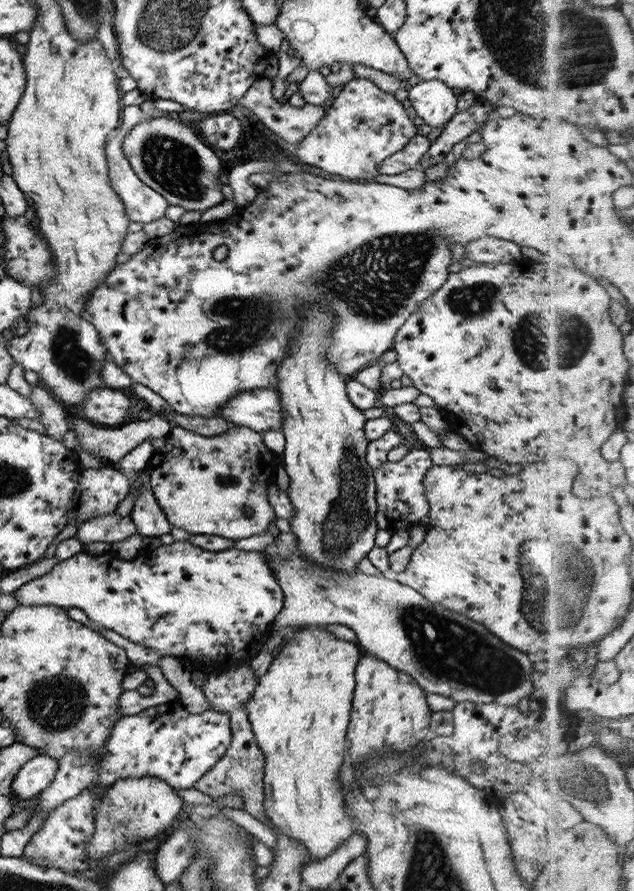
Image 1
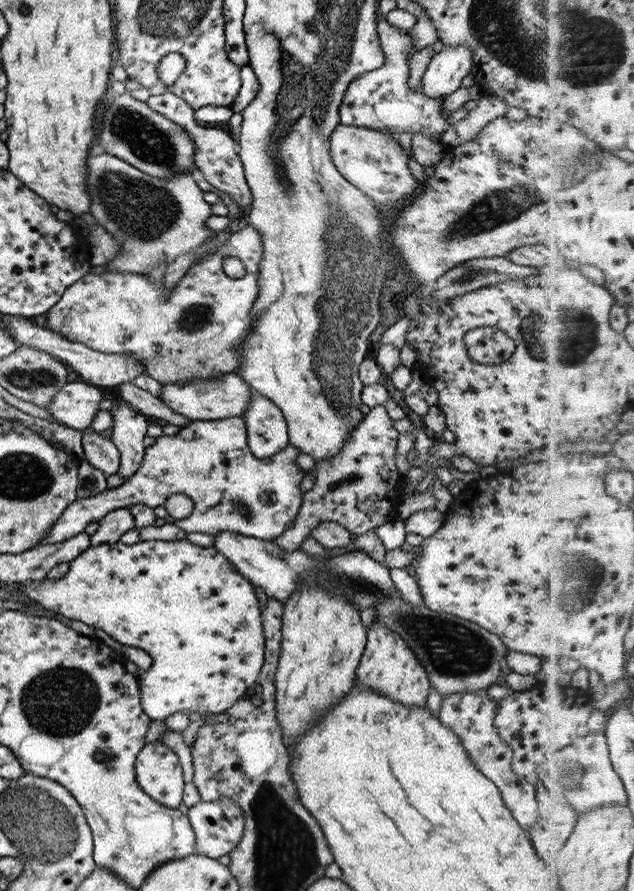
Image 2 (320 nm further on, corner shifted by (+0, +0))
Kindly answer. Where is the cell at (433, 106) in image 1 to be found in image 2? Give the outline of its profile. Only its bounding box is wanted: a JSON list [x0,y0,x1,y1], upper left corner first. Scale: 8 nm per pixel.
[420,46,471,99]

